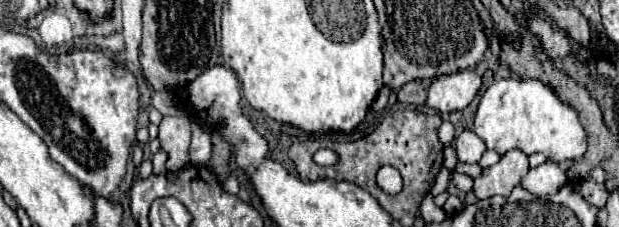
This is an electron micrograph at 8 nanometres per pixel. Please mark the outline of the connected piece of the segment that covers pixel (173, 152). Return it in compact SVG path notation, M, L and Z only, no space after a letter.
M163 118L159 124L161 150L167 152L167 172L179 172L189 166L189 142L191 142L191 120L185 118Z

